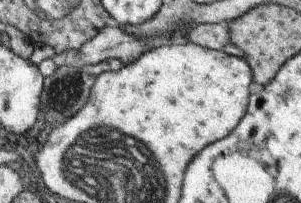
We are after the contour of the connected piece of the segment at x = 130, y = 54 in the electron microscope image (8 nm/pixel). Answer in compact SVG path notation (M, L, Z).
M107 27L99 30L81 50L77 50L77 66L97 64L107 59L121 60L124 65L135 62L141 54L153 48L147 46L147 40L139 40L127 34L122 27Z

